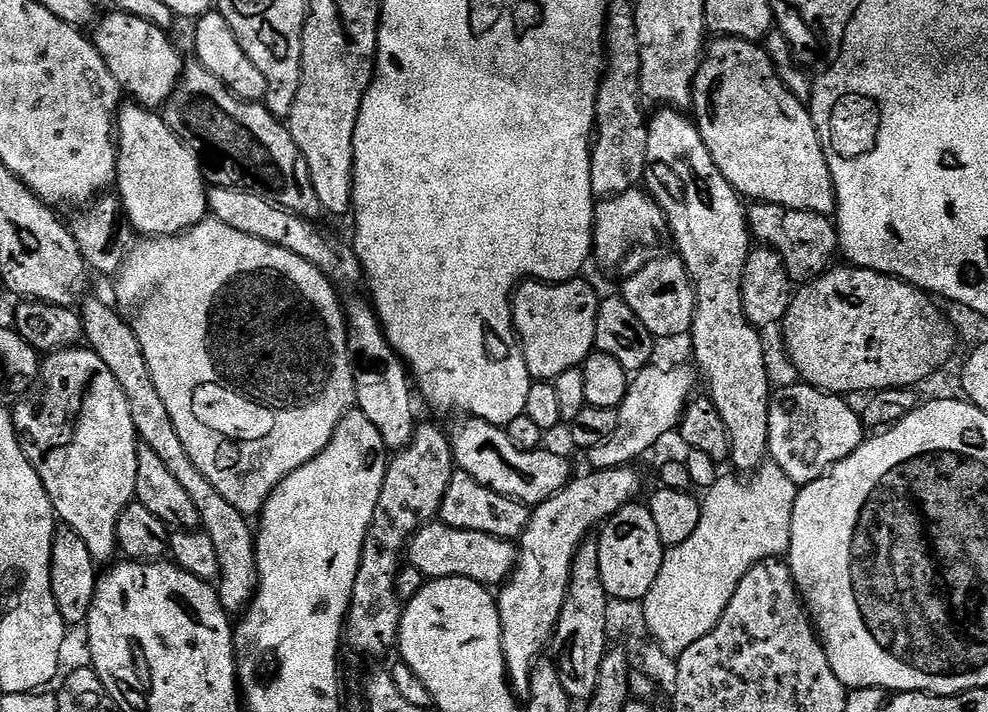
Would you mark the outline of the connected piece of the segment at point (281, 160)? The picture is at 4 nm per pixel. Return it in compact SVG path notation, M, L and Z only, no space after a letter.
M188 62L162 115L170 130L176 132L176 137L205 165L216 163L224 179L221 181L258 194L266 198L266 202L277 204L295 216L319 221L322 209L318 194L314 194L314 182L310 182L306 158L302 158L302 150L298 150L288 133L287 123L264 106L260 102L239 100L217 76L206 70L206 66Z

